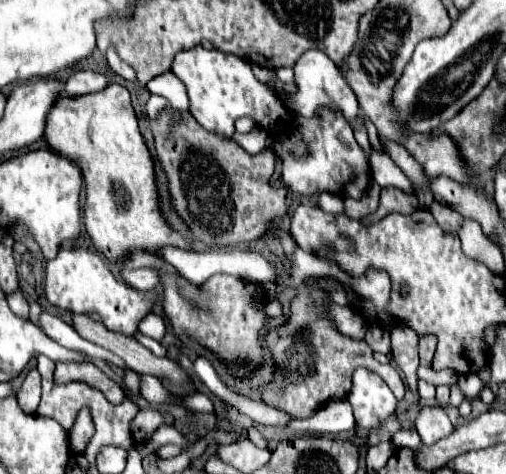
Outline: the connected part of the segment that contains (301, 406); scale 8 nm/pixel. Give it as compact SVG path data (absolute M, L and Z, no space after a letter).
M302 287L298 297L292 301L288 323L264 337L266 347L270 347L272 359L276 361L274 381L262 387L264 403L284 409L298 419L306 419L328 401L346 399L352 387L352 373L358 367L376 371L388 383L396 399L404 399L404 383L398 377L398 371L392 365L380 365L372 357L372 349L366 341L340 335L326 317L326 307L322 305L324 297L328 297L328 293L322 287Z

